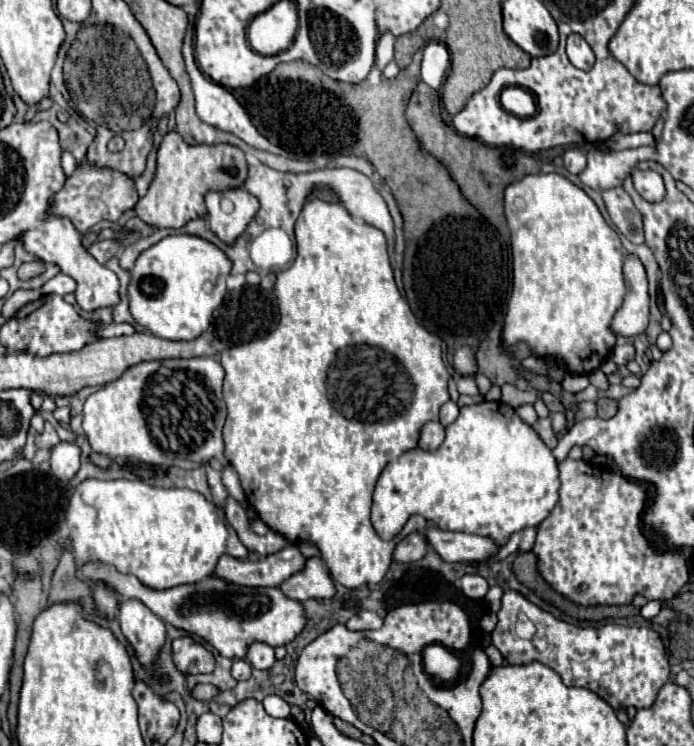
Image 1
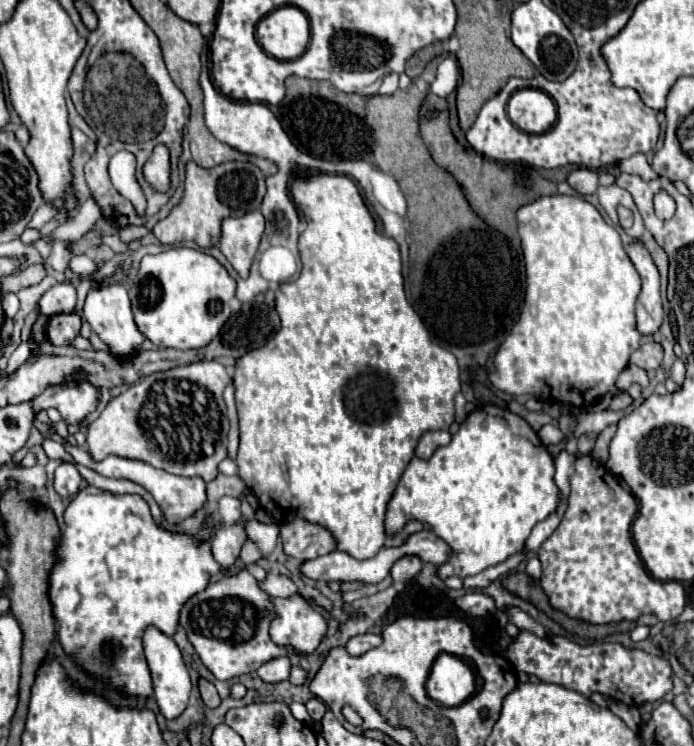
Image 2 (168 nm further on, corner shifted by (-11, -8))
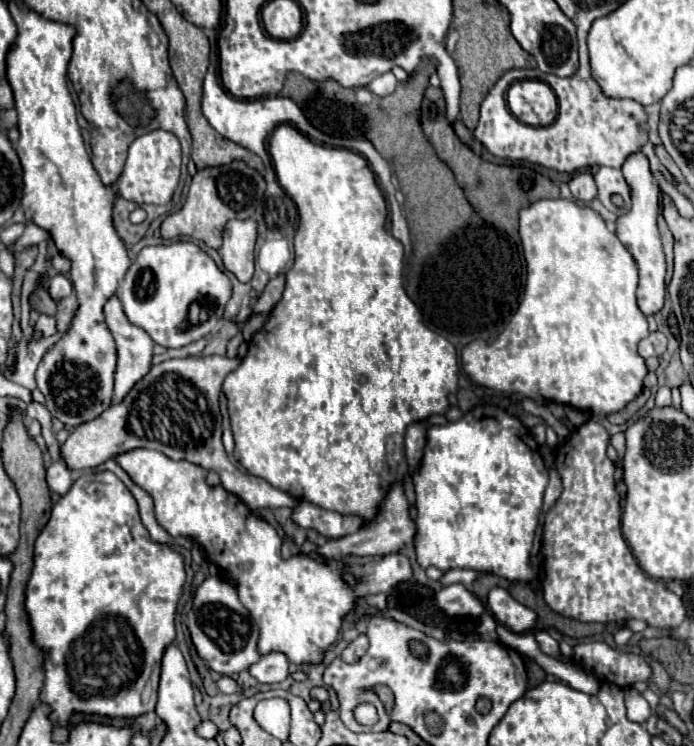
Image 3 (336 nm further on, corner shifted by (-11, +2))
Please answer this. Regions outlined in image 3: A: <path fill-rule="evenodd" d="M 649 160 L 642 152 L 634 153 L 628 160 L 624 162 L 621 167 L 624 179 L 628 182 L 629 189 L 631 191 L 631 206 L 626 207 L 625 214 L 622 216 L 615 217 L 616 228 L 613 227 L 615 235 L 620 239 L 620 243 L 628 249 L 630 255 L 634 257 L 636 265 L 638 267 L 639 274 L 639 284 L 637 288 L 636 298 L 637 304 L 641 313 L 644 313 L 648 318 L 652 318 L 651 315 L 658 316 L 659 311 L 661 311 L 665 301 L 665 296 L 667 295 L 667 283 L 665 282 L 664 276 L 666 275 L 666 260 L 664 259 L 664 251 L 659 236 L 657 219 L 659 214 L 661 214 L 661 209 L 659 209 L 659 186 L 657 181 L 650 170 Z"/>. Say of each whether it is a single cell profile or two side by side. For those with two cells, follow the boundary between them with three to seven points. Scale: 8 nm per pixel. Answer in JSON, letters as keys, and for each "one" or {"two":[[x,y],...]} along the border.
{"A":"one"}

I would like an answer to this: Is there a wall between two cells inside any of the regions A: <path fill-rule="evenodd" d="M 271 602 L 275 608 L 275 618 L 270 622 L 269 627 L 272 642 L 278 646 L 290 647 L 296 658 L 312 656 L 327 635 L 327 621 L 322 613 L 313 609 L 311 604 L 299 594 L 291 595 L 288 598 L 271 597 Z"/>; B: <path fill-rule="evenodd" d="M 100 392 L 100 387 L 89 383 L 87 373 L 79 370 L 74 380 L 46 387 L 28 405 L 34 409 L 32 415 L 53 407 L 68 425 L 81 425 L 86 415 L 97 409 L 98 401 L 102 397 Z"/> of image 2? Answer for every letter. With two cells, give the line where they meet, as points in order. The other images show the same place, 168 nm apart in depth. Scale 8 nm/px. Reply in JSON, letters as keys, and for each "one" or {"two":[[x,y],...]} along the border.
{"A":"one","B":"one"}

